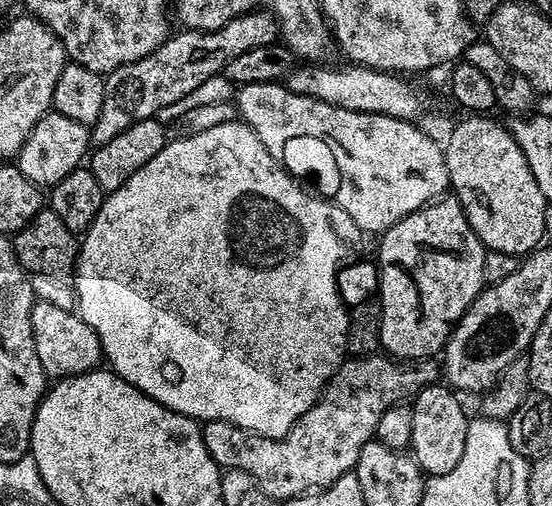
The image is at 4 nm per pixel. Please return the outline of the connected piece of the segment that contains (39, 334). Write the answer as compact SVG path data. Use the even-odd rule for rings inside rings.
M36 301L31 310L31 323L33 324L33 340L37 344L37 360L41 360L41 368L46 372L48 379L58 380L61 378L71 378L74 374L84 374L96 369L104 361L101 340L89 324L79 317L75 310L57 308L48 302Z

